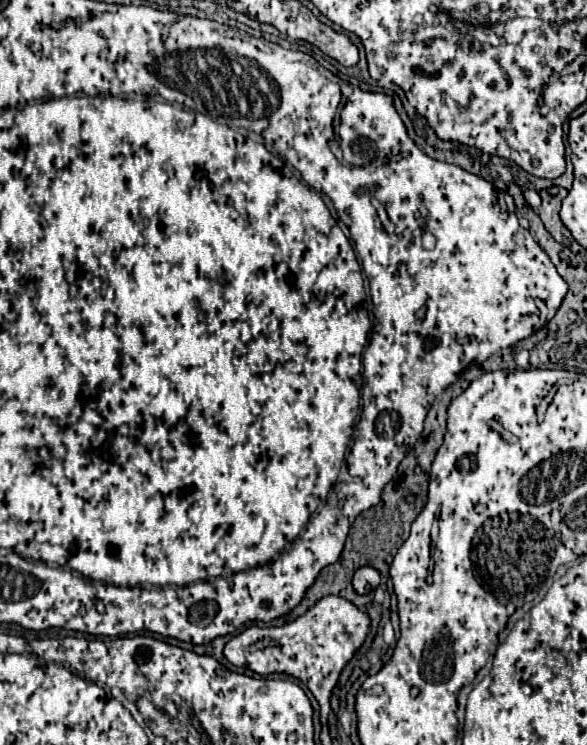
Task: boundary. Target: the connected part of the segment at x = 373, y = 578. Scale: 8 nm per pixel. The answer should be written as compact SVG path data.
M362 566L362 568L358 568L356 572L354 572L354 580L352 580L352 584L354 584L354 590L358 592L358 594L368 594L368 592L372 592L378 584L380 584L380 572L376 570L376 568L372 568L372 566Z

